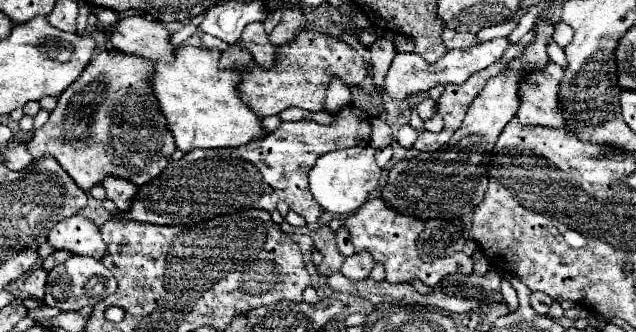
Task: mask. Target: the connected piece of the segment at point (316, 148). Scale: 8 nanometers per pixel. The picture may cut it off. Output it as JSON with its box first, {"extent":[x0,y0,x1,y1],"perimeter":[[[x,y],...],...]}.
{"extent":[116,106,370,224],"perimeter":[[[346,106],[332,118],[328,126],[310,118],[282,122],[274,132],[252,138],[248,144],[236,148],[190,150],[184,158],[170,162],[158,178],[140,186],[130,208],[118,212],[116,218],[150,224],[192,224],[248,208],[274,212],[276,204],[284,200],[308,224],[314,224],[322,214],[308,186],[308,172],[316,164],[316,158],[344,146],[366,146],[370,140],[370,116],[362,108]]]}

